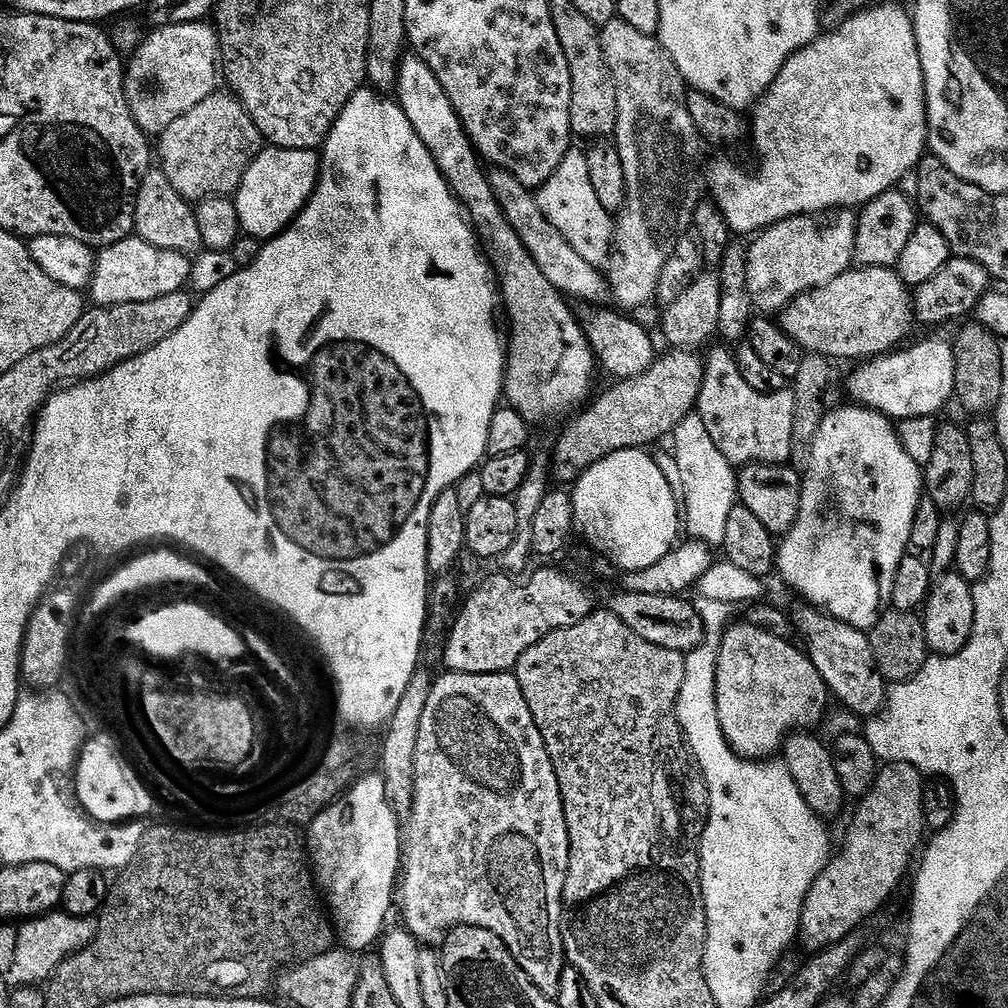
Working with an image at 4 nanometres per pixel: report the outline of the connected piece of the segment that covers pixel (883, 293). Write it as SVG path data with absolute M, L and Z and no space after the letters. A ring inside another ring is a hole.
M864 266L855 272L851 272L850 275L845 277L839 283L825 287L823 291L821 291L824 293L822 293L821 296L814 297L813 300L810 301L809 304L796 316L794 331L800 340L801 345L803 345L809 353L816 353L820 356L824 356L825 359L835 362L836 364L837 362L840 364L850 364L849 366L857 365L859 362L878 359L880 356L898 354L906 344L904 339L908 336L908 312L910 316L910 288L908 292L908 284L910 285L910 280L903 271L900 272L891 272L888 268L867 268L867 266Z

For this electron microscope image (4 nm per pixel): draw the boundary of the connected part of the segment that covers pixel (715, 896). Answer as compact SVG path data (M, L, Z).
M696 668L682 676L680 697L676 703L678 726L683 729L685 737L690 738L695 759L704 763L706 812L694 858L697 896L706 921L702 962L711 979L716 979L715 987L724 996L752 1004L755 1000L765 999L764 991L775 978L776 967L787 958L792 947L797 947L804 899L806 894L810 894L814 882L818 882L822 870L826 870L834 851L834 839L831 830L823 824L825 821L813 812L800 793L790 787L779 763L776 765L770 757L764 756L768 754L741 758L720 741L720 734L712 721L710 684L703 670Z

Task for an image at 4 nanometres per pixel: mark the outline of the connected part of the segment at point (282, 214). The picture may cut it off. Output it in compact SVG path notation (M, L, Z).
M265 147L257 152L251 166L246 170L239 188L234 193L236 216L240 219L243 235L257 236L260 242L267 242L273 236L280 235L292 221L300 215L300 211L308 204L308 200L316 191L316 182L320 179L320 166L322 160L315 151L307 148L278 148Z

